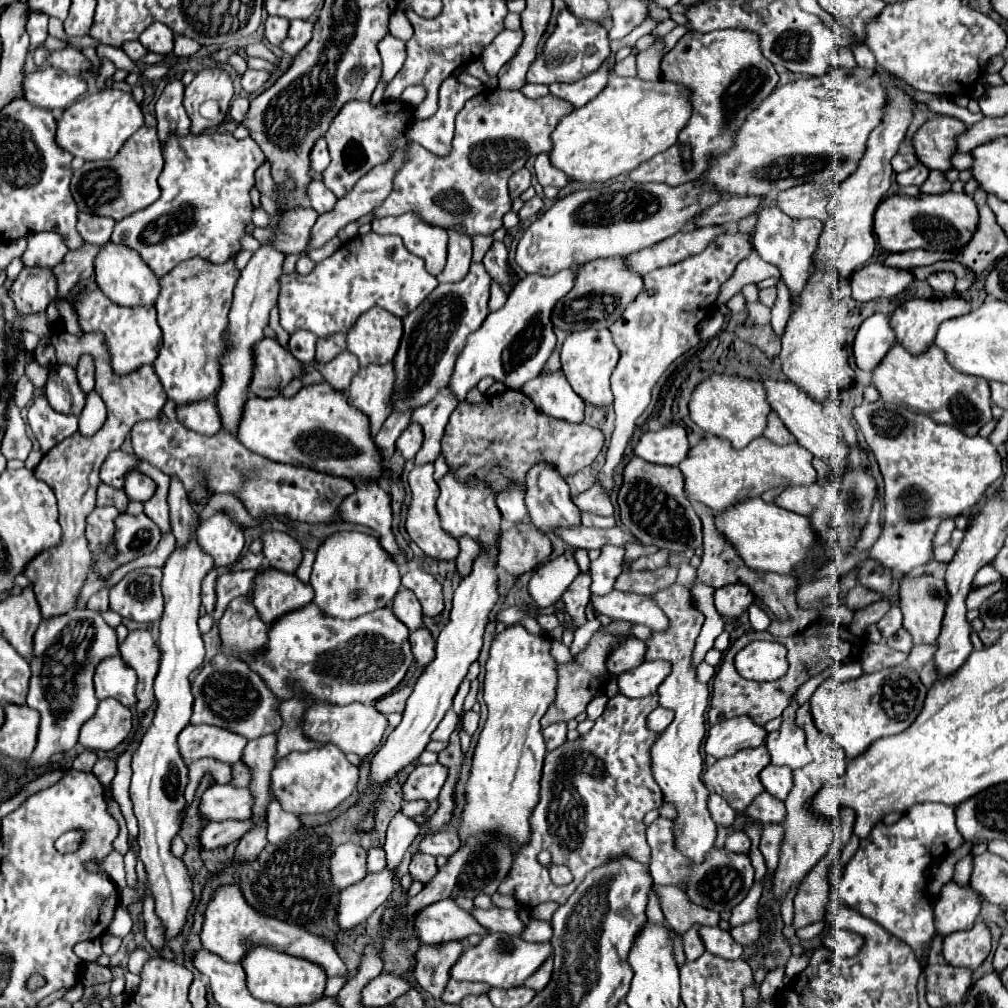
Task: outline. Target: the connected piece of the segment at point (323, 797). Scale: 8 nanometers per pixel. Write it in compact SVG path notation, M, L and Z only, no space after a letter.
M335 744L309 752L291 752L271 772L271 788L283 806L293 814L321 814L335 810L347 800L359 782L359 768L353 766Z

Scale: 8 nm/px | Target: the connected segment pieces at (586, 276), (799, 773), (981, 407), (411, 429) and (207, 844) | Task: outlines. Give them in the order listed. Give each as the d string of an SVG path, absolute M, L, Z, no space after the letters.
M619 256L619 258L597 258L595 262L587 262L587 266L581 266L577 272L577 280L575 286L569 294L565 294L557 306L553 308L553 324L555 328L567 330L567 332L575 332L575 330L585 330L585 328L609 328L611 322L615 322L623 310L637 298L639 290L643 290L643 278L639 278L639 274L631 274L631 270L627 270L627 266L623 266L623 258L627 256Z
M809 764L805 766L807 772L803 772L803 768L799 770L793 770L793 780L795 780L795 786L791 788L791 794L787 796L785 800L785 808L787 808L787 816L785 816L785 822L783 822L783 828L785 828L785 834L783 834L783 842L781 842L781 848L779 848L779 866L775 870L775 878L773 878L773 892L775 892L775 898L783 898L785 892L801 882L805 878L805 874L829 852L833 840L835 840L835 834L839 832L839 822L837 820L831 820L831 818L815 818L815 814L811 814L811 798L815 796L815 792L819 792L819 782L811 782L813 776L813 770L819 770L819 764Z
M895 344L887 352L887 358L883 358L883 362L879 362L879 366L873 370L873 386L879 390L883 402L901 404L909 410L923 412L935 422L957 426L967 436L975 436L979 428L991 420L989 382L985 378L967 376L953 370L935 344L919 356Z
M411 424L407 426L407 430L399 436L399 442L397 442L397 450L401 452L401 456L405 460L411 460L415 458L415 454L419 452L423 444L423 430L419 424Z
M249 816L245 822L211 822L209 826L203 826L201 830L201 844L203 848L217 848L227 846L235 840L241 840L251 828L255 828L253 816Z

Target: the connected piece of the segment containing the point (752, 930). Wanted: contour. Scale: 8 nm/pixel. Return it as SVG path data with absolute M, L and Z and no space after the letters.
M757 920L753 922L747 922L743 926L737 926L737 928L731 928L731 936L741 944L741 946L751 946L757 942L757 938L761 936L761 926Z

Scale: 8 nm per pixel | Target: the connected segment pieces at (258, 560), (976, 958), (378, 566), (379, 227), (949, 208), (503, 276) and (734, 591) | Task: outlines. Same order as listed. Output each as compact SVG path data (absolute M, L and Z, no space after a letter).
M245 552L243 558L231 568L231 570L245 570L245 568L253 568L257 570L261 564L263 564L263 554L253 554L253 552Z
M977 920L971 930L955 932L943 938L943 956L951 966L977 968L991 952L991 934L985 922Z
M339 532L329 536L317 550L311 586L315 590L313 602L319 606L321 614L351 620L377 608L391 606L401 586L401 574L377 538L363 532Z
M415 214L387 216L373 220L371 228L377 234L397 234L403 238L405 248L425 260L427 272L441 274L447 258L447 232L439 226L427 226Z
M945 192L945 194L919 194L919 196L907 196L907 194L893 194L887 196L875 210L875 236L881 244L883 250L887 252L905 252L905 250L915 250L915 248L925 248L925 250L953 250L957 246L963 246L969 242L975 224L979 220L977 206L971 196L967 194L957 194L957 192Z
M493 242L493 246L489 248L489 252L483 258L483 266L491 274L491 278L495 282L499 282L499 286L503 288L503 292L511 294L513 284L519 280L519 274L509 264L509 252L507 252L507 248L505 248L503 242Z
M731 584L715 590L715 608L721 616L741 616L753 604L755 596L751 594L749 586Z

